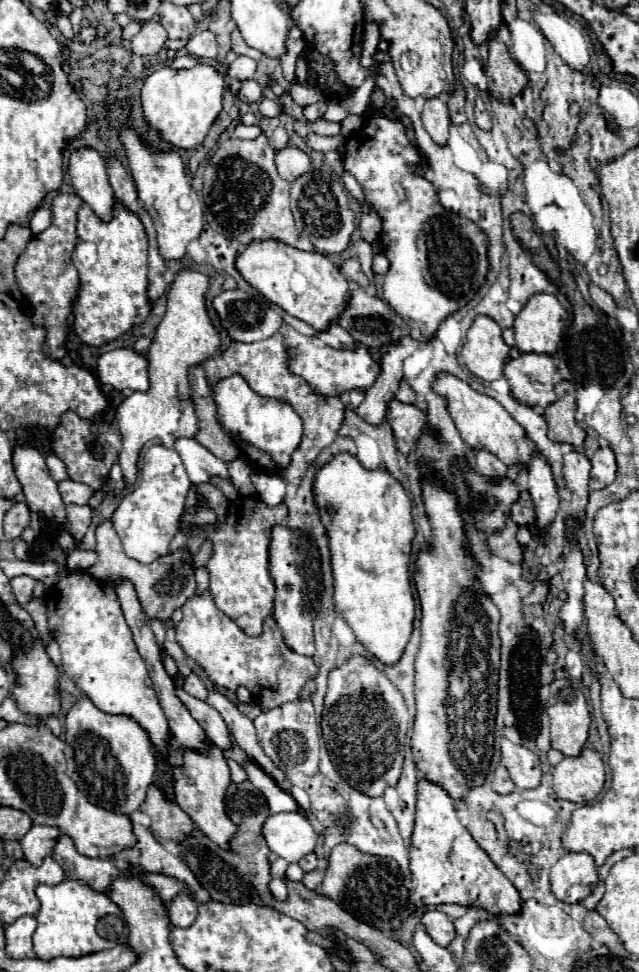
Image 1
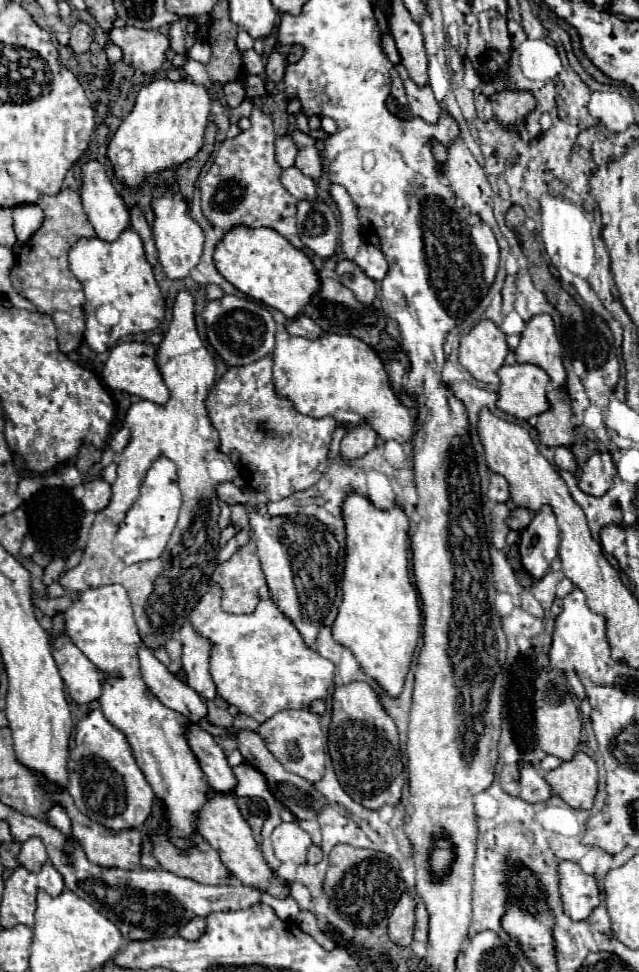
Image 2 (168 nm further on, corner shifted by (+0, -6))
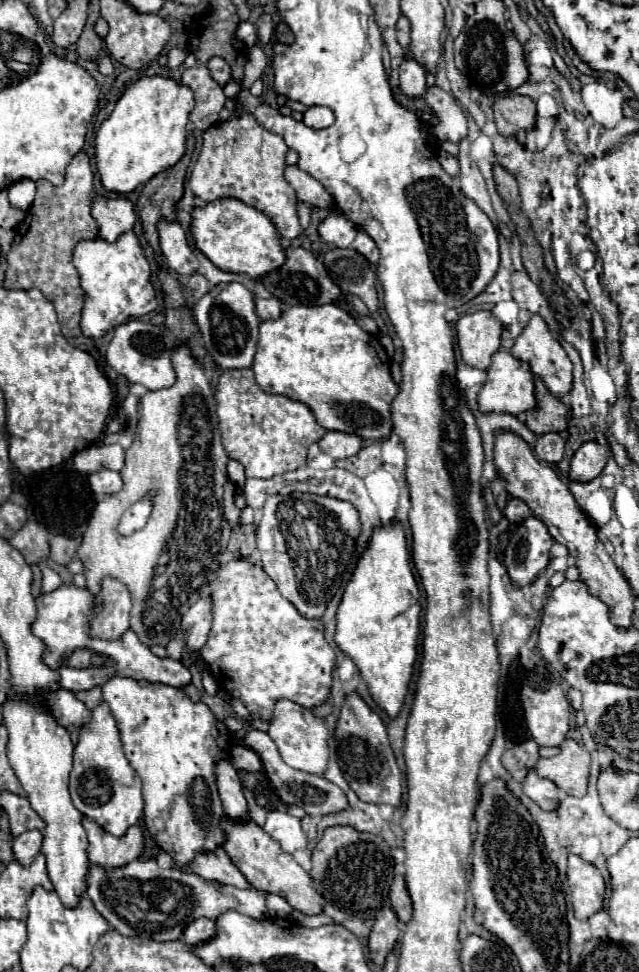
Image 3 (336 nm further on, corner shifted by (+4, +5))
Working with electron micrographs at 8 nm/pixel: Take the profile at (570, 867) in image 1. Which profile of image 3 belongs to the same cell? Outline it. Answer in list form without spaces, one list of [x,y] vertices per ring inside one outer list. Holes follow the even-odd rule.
[[[569,856],[569,888],[571,888],[571,904],[577,920],[591,918],[597,910],[603,908],[605,902],[605,882],[601,872],[583,862],[579,856]]]

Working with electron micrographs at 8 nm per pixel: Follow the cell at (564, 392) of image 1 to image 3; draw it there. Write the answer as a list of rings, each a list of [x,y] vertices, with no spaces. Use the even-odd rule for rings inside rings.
[[[535,378],[537,406],[525,412],[525,424],[537,436],[547,432],[563,432],[567,428],[567,410],[561,400],[551,396],[541,378]]]

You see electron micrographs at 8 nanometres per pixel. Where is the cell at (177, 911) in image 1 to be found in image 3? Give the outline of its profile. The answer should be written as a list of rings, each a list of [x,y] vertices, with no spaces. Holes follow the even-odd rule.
[[[197,918],[183,932],[183,940],[191,946],[199,946],[199,944],[211,940],[213,936],[215,936],[215,922],[209,918]]]

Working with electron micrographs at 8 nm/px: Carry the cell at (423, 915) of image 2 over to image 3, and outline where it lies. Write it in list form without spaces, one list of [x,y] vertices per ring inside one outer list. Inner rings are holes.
[[[401,874],[393,878],[393,886],[389,888],[389,900],[391,900],[393,912],[397,914],[397,920],[403,924],[409,922],[413,908],[411,908],[411,898],[409,898],[409,892],[405,888],[405,880]]]

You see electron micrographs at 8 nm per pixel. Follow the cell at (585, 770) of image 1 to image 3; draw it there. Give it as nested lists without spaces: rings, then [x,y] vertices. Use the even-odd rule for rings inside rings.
[[[565,740],[561,752],[553,758],[539,758],[535,770],[541,778],[555,782],[563,792],[571,796],[583,796],[587,792],[589,778],[589,752],[575,740]]]

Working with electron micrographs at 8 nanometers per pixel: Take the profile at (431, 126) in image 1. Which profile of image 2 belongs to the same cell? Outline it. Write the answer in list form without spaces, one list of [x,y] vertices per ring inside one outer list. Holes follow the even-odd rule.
[[[401,63],[395,65],[397,73],[401,75],[401,79],[405,81],[405,89],[407,89],[407,99],[409,99],[409,107],[413,111],[413,115],[425,119],[427,123],[437,123],[439,121],[439,115],[441,115],[441,105],[435,101],[433,93],[431,93],[431,87],[417,87],[413,81],[409,81],[407,77],[407,71]]]

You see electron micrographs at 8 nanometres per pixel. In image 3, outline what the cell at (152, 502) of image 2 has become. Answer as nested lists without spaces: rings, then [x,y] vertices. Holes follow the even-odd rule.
[[[149,498],[139,500],[137,504],[133,504],[133,506],[123,514],[123,518],[121,518],[121,522],[119,522],[119,532],[125,534],[125,536],[129,536],[131,532],[143,528],[145,522],[147,522],[147,516],[151,514],[151,508],[153,508],[153,504],[151,504]]]

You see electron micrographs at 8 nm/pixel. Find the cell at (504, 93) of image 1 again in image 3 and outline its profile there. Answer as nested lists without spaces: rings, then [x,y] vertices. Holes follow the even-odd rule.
[[[507,94],[493,104],[495,124],[503,136],[515,136],[521,130],[535,126],[535,102],[527,96]]]

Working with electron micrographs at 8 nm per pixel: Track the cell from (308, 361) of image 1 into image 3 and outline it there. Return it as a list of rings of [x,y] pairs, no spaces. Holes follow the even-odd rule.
[[[337,304],[325,306],[289,306],[281,310],[281,318],[265,320],[259,326],[257,354],[253,358],[253,372],[257,384],[269,394],[283,394],[291,400],[303,402],[327,430],[357,434],[359,438],[383,440],[389,438],[391,402],[399,386],[391,378],[389,356],[379,338],[361,330],[357,320]]]

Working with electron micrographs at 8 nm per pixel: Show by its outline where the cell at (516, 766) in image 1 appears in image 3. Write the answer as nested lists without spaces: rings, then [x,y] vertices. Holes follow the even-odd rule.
[[[529,770],[527,780],[523,782],[523,790],[525,790],[525,794],[527,794],[531,800],[535,800],[543,810],[547,810],[547,812],[557,810],[557,802],[561,800],[559,788],[557,788],[551,780],[537,776],[535,770]]]

